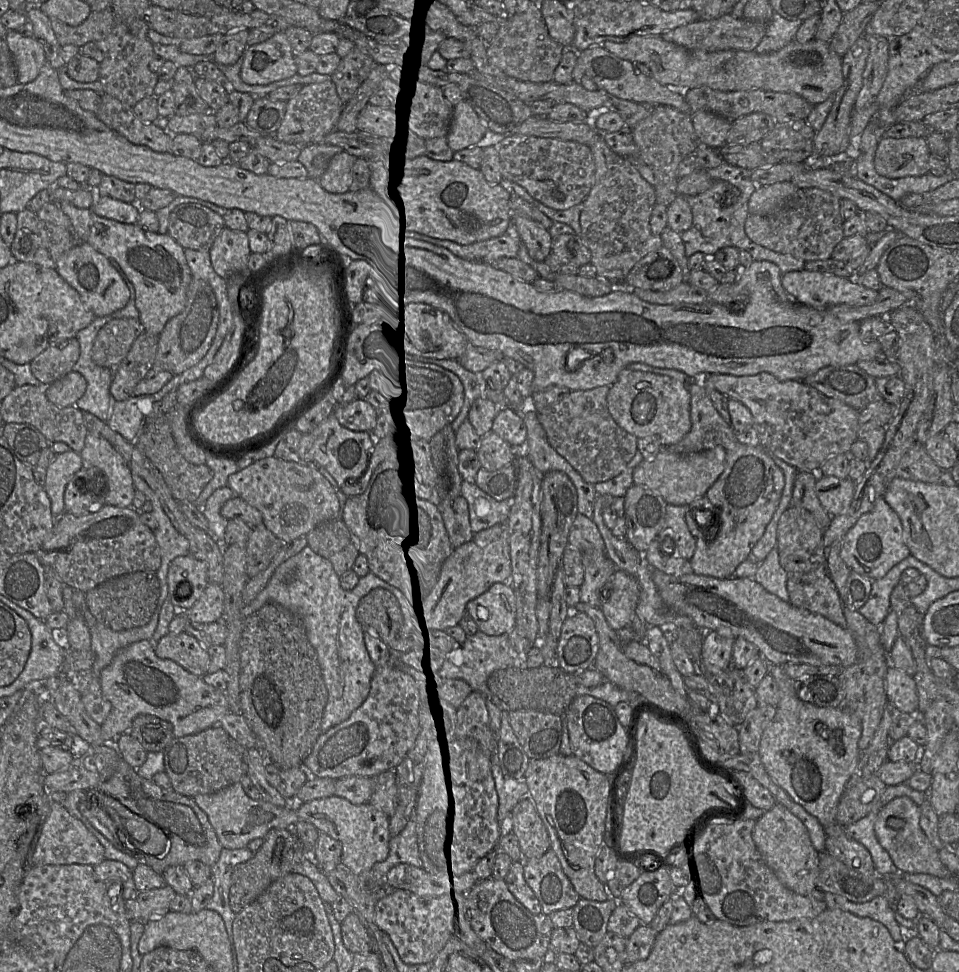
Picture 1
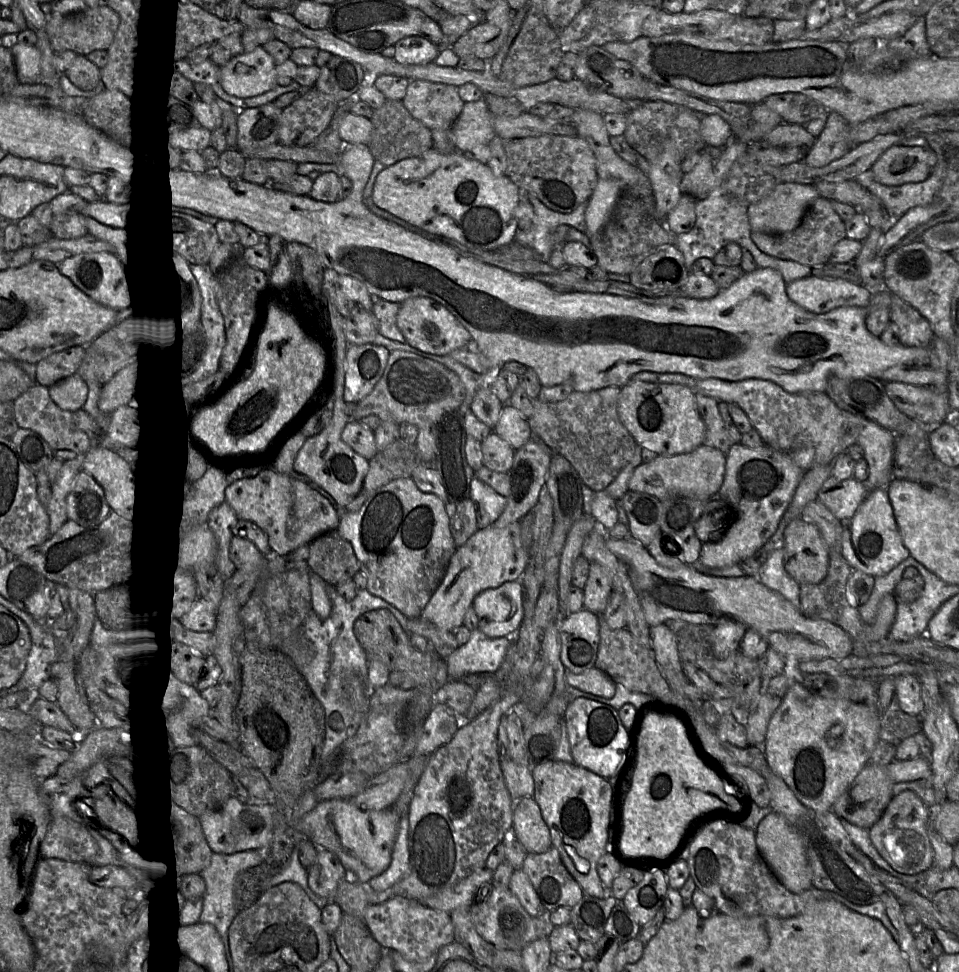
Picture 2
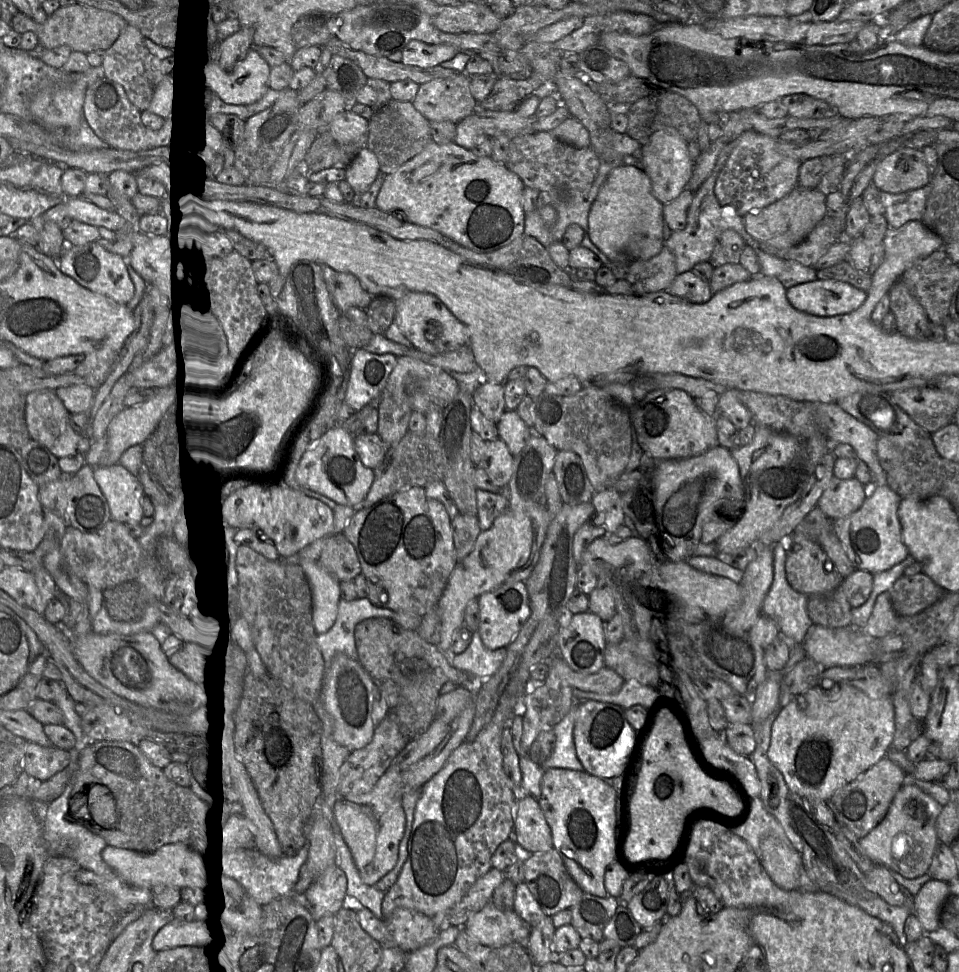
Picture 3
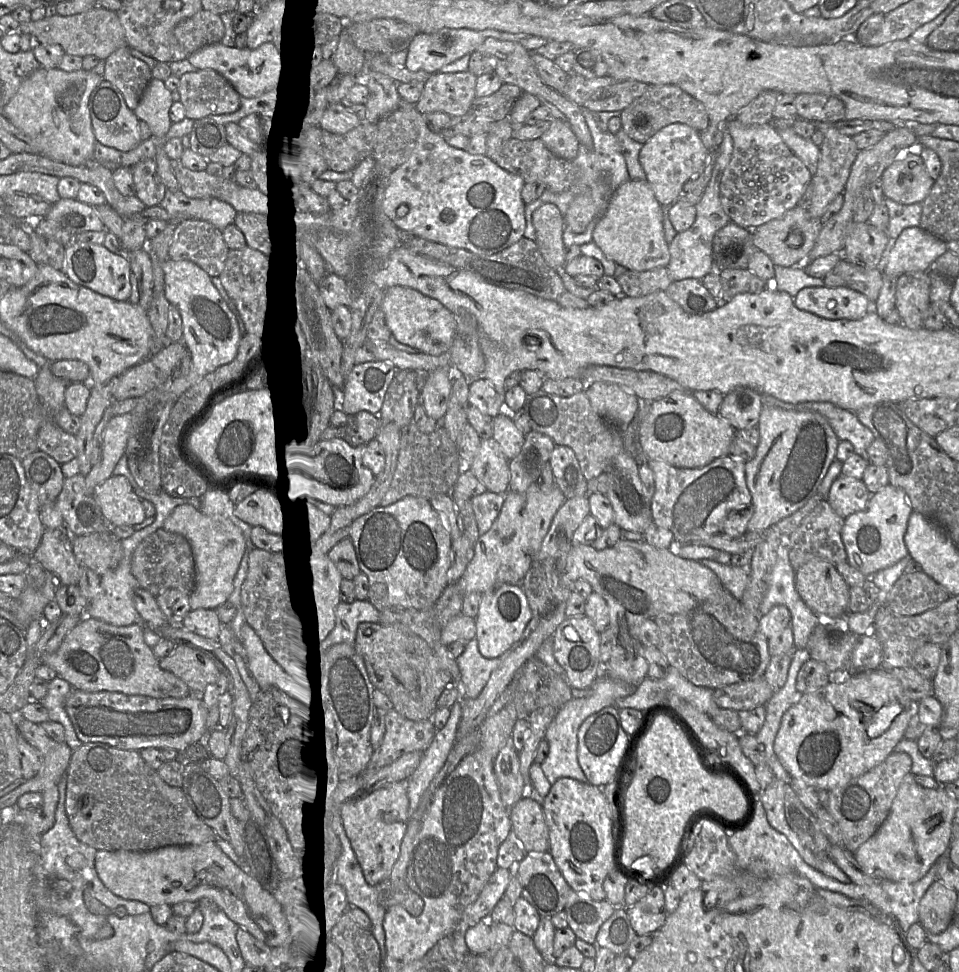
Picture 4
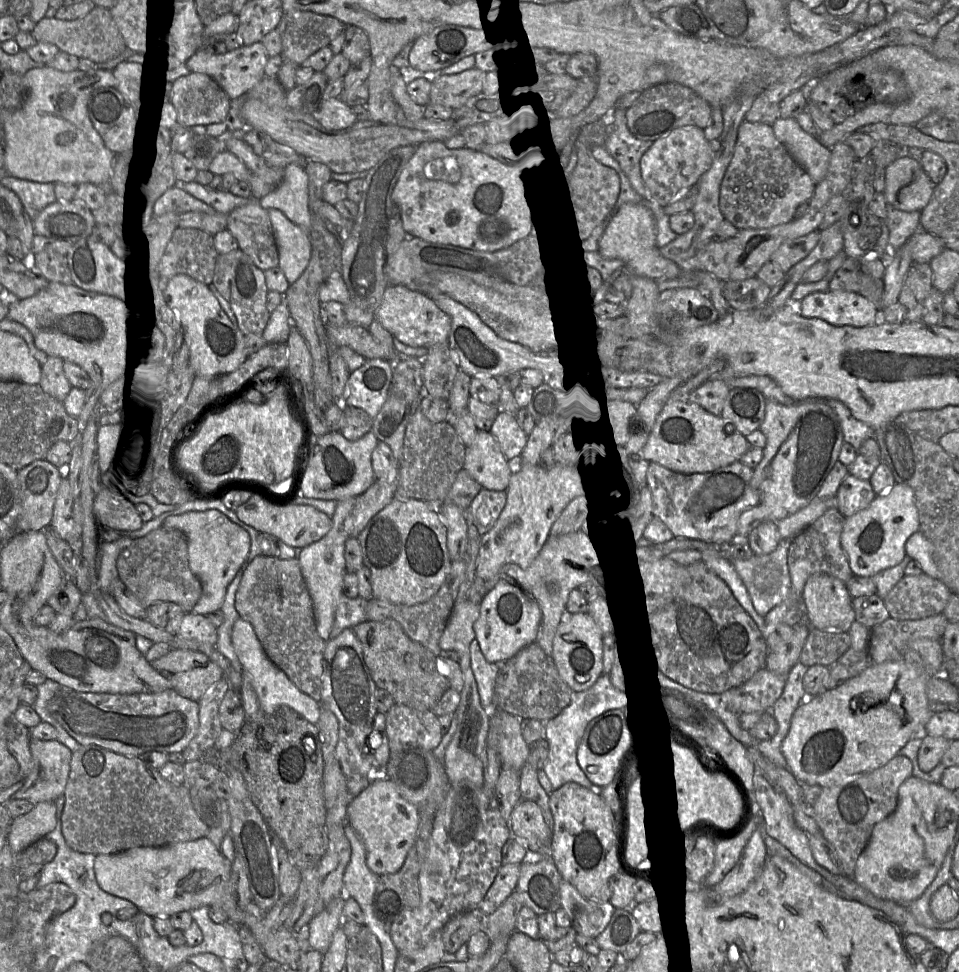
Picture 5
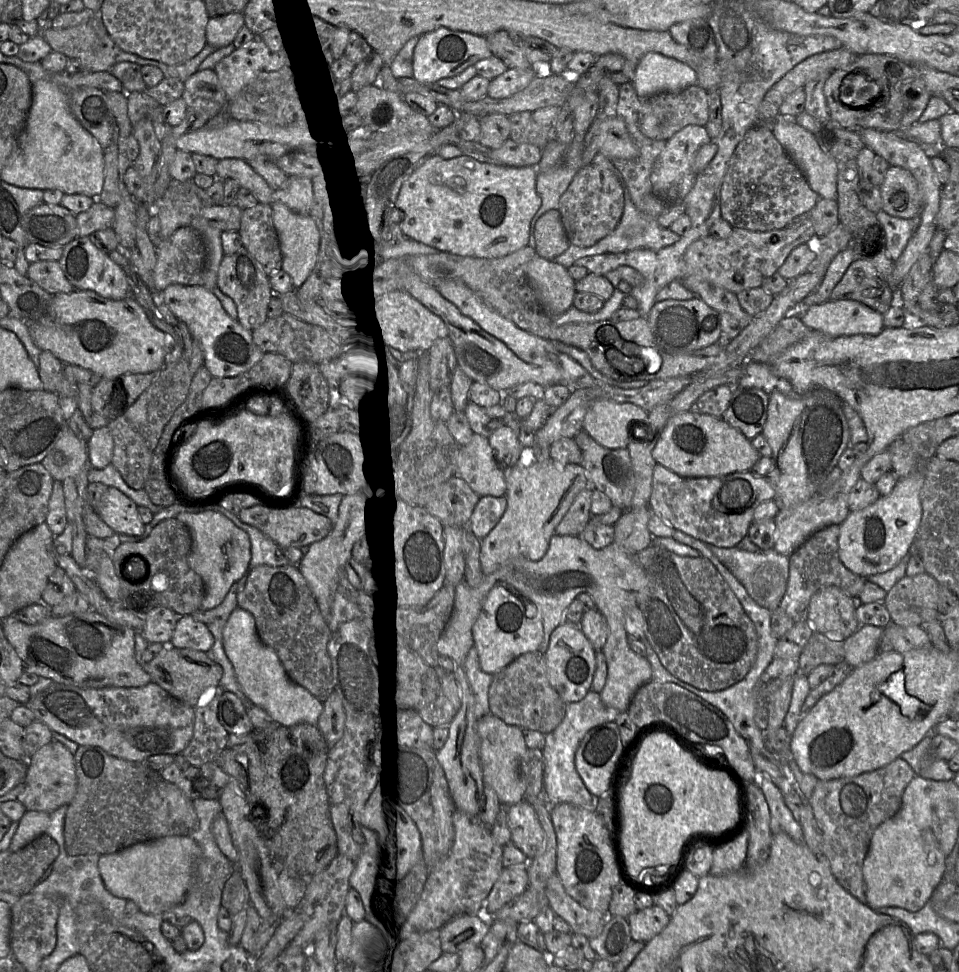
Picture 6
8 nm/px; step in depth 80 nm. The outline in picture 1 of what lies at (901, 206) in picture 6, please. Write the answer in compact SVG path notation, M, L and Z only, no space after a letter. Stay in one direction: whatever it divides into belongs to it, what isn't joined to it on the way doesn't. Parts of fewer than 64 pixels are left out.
M881 138L874 156L876 172L890 179L929 173L930 150L926 138Z

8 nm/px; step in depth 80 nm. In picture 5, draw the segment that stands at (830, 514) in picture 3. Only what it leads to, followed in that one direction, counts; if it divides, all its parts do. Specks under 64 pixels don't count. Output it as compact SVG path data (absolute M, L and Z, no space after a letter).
M847 475L837 490L835 505L846 518L868 507L876 496L869 480Z

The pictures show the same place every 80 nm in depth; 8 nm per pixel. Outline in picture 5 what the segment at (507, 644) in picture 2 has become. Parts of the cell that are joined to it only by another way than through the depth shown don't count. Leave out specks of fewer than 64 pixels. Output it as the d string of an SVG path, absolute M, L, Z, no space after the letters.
M475 639L471 642L469 650L470 667L477 684L481 705L490 711L492 708L497 708L494 685L500 665L486 661Z

